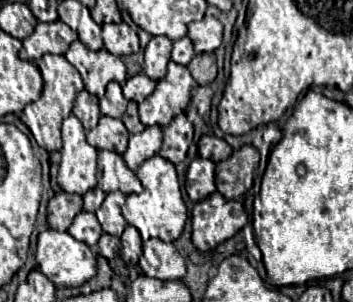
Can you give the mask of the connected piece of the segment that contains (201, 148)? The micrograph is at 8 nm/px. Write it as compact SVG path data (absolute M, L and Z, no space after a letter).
M202 136L198 142L198 154L202 158L210 158L212 162L222 162L232 154L232 148L226 144L226 140L216 136Z

